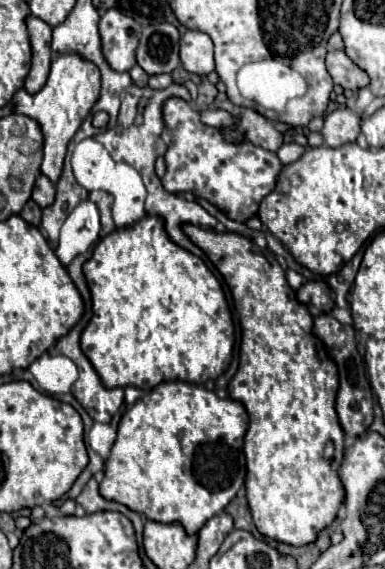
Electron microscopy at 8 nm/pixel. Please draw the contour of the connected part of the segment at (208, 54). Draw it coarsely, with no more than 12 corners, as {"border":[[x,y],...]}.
{"border":[[187,30],[181,66],[197,76],[215,70],[213,42]]}

